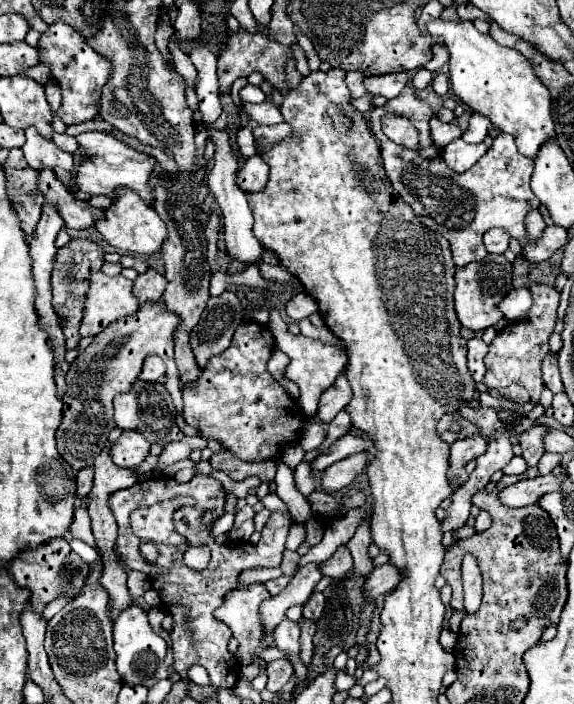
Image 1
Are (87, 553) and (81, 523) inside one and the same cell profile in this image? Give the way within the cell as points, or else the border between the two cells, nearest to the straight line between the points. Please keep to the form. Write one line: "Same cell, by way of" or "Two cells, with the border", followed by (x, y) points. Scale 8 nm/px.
Two cells, with the border (70, 529), (71, 535), (73, 535), (73, 537), (76, 537), (78, 538), (78, 540), (82, 540), (82, 542), (86, 542), (86, 544), (95, 547)

